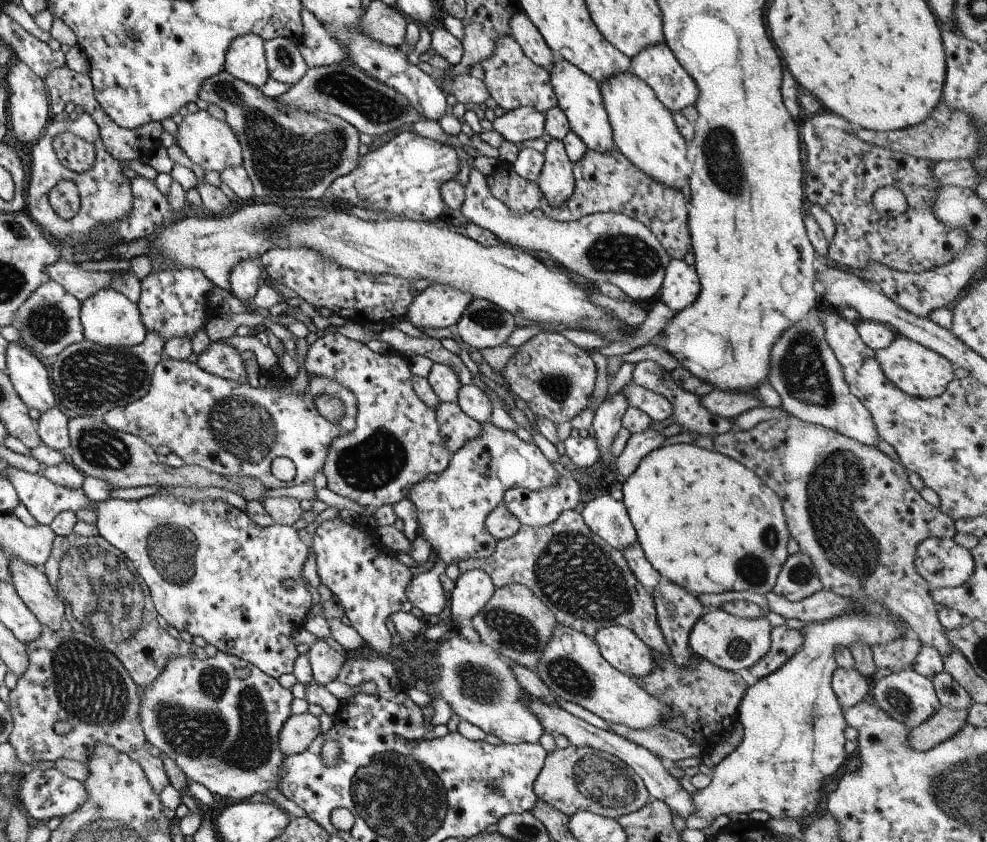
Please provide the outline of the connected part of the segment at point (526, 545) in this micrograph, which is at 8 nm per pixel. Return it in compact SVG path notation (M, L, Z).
M565 510L552 524L533 527L520 525L518 532L510 538L497 540L495 552L486 558L466 558L459 562L460 572L482 569L489 574L496 588L510 583L528 586L532 592L552 611L558 623L569 626L587 637L593 638L601 628L622 625L628 627L654 652L670 655L669 648L657 621L653 596L630 570L623 552L613 549L602 537L594 534L580 514L580 510Z

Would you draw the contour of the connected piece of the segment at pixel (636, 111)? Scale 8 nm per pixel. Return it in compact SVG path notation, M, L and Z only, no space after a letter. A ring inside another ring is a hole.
M632 71L610 77L599 87L616 148L637 169L654 177L655 181L687 193L692 167L688 162L686 139L680 134L672 111L660 102L652 87Z

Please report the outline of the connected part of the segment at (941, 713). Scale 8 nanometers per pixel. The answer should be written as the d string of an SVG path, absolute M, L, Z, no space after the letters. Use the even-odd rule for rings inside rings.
M940 707L930 718L910 731L908 744L917 751L925 751L956 734L967 722L969 708L956 710Z

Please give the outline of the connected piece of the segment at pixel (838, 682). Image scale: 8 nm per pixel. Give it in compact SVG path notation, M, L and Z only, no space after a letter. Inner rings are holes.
M838 667L832 675L831 687L842 709L847 710L858 704L872 690L872 681L854 667Z

